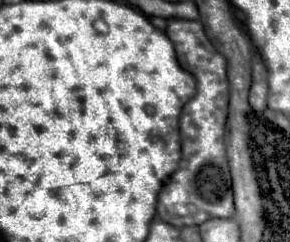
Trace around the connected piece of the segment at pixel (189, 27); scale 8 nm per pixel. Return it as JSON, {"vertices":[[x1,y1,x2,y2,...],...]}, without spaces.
{"vertices":[[171,19,167,25,169,39,175,45,181,67,191,71,197,79,197,93,189,99,181,113,181,139,183,157,179,171,169,177,159,193,157,213,159,217,173,225,201,225,205,219,229,219,235,213,231,175,225,153,225,123,229,115,229,81,227,81,227,61,211,41,205,37,205,29,199,21]]}

